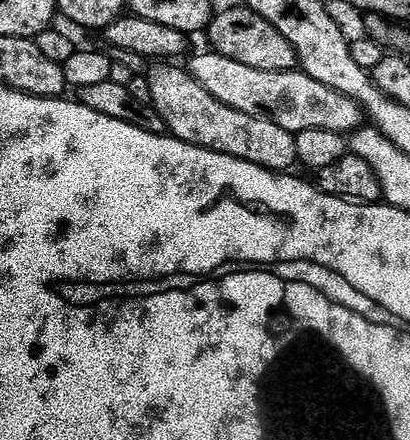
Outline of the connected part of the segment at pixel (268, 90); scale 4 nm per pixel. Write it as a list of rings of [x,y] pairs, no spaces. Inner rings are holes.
[[[216,52],[197,54],[187,63],[189,74],[215,100],[239,112],[258,114],[261,118],[279,124],[291,134],[308,130],[326,130],[342,136],[349,136],[363,122],[363,111],[359,103],[335,92],[335,88],[327,88],[327,84],[319,84],[312,76],[300,69],[287,72],[263,72],[259,68],[247,68],[247,64],[239,64],[227,56]]]

